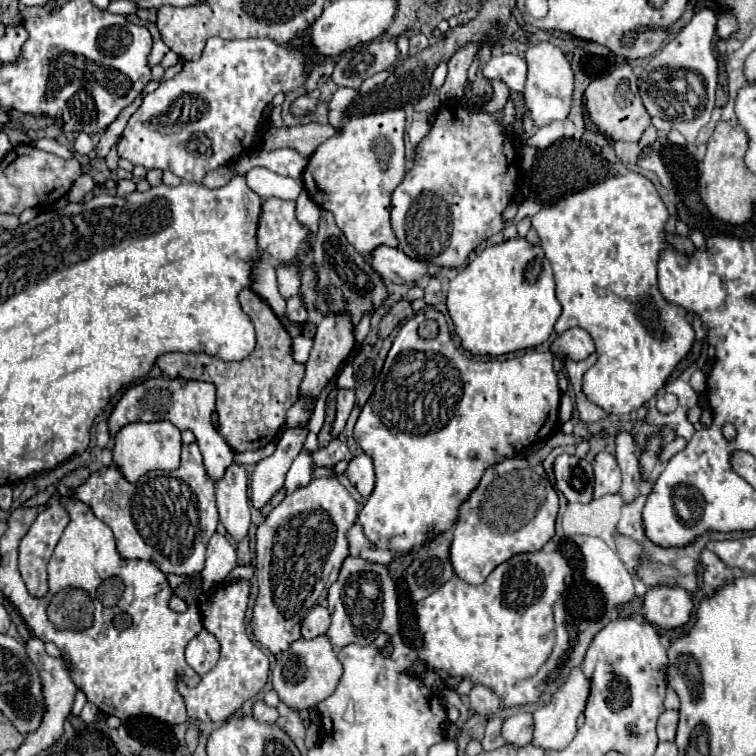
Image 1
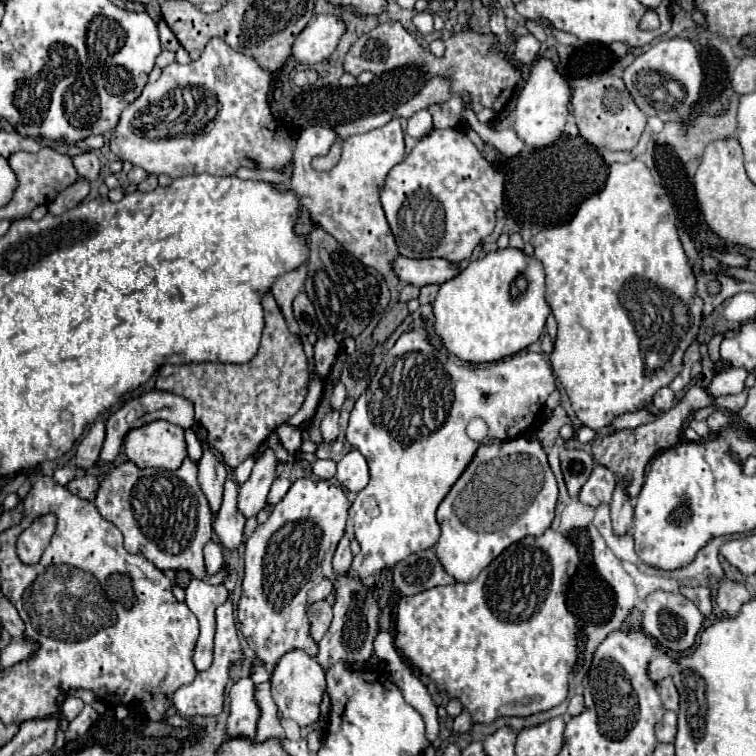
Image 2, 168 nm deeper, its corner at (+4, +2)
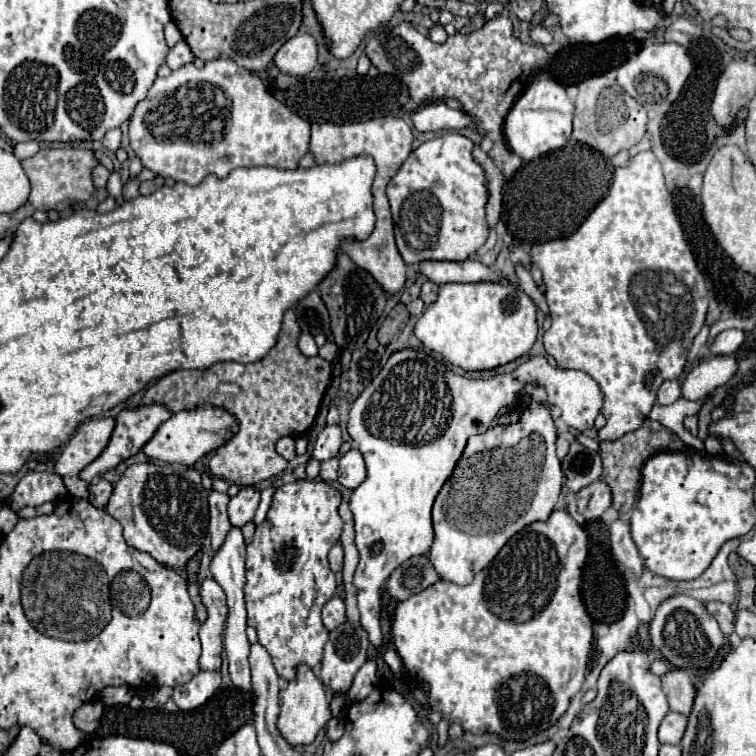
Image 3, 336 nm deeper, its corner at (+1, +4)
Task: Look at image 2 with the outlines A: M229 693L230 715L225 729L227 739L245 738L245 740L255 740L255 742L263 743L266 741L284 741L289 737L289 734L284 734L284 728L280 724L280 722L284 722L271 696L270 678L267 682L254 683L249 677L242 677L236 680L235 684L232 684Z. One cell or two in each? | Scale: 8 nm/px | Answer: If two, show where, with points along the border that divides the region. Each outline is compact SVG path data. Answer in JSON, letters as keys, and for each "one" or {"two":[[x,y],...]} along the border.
{"A":{"two":[[255,683],[252,694],[257,709],[255,739]]}}

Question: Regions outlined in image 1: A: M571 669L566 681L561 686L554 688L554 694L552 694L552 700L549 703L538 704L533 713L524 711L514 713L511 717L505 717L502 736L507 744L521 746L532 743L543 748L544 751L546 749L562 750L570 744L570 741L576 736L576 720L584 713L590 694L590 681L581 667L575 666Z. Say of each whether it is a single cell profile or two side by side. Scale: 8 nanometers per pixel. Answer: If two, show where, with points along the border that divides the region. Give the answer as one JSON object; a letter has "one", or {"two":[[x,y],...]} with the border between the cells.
{"A":{"two":[[533,713],[533,728],[531,742]]}}

